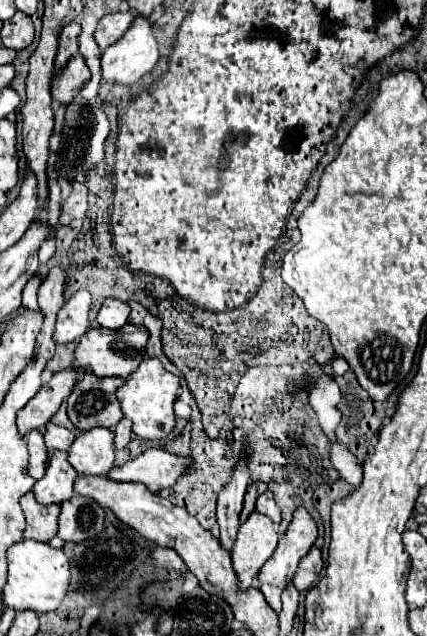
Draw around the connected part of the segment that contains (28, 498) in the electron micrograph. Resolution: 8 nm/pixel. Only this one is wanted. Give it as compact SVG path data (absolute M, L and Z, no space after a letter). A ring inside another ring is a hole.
M32 492L24 494L20 504L26 514L26 530L24 530L26 538L38 540L38 542L48 542L50 538L56 536L56 530L58 530L56 522L58 522L58 514L60 514L58 504L44 506L44 504L36 502Z

